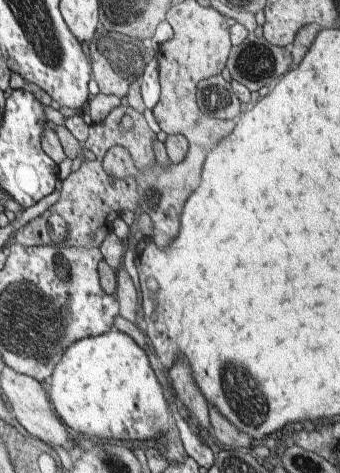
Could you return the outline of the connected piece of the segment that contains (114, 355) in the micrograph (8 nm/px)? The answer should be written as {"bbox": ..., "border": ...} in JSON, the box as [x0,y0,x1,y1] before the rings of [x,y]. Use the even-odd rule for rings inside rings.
{"bbox":[44,330,174,443],"border":[[[110,330],[74,342],[63,353],[58,367],[52,372],[51,380],[44,384],[59,418],[76,436],[119,443],[159,440],[173,426],[174,418],[165,399],[164,388],[151,369],[147,354],[128,334],[121,331]]]}

